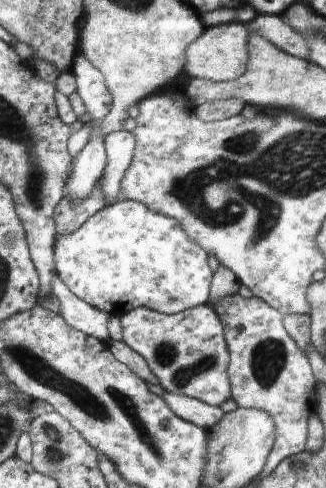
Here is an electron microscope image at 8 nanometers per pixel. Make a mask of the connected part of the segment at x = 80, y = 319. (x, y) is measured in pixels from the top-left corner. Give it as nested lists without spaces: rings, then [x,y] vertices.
[[[59,274],[52,275],[50,291],[59,298],[62,309],[60,316],[71,327],[77,328],[85,335],[109,342],[108,323],[111,319],[110,314],[77,299],[63,283]]]

